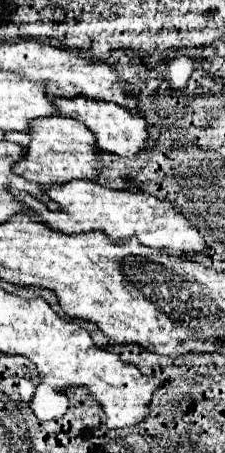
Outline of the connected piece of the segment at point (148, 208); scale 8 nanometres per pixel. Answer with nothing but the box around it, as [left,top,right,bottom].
[18,180,206,256]

